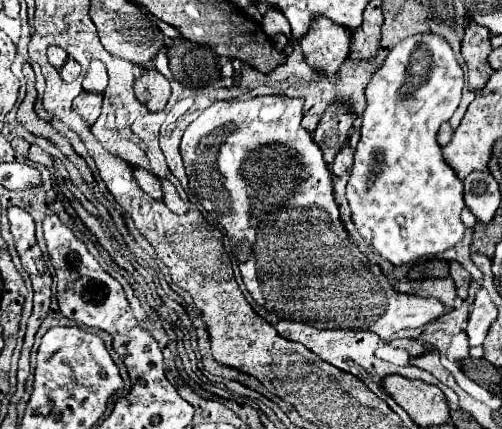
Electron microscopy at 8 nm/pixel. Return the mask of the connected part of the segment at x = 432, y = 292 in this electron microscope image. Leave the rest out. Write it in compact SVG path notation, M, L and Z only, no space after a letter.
M450 277L446 279L424 279L424 281L400 281L396 285L398 291L418 295L418 297L434 297L438 299L448 311L454 309L456 299L456 285Z

